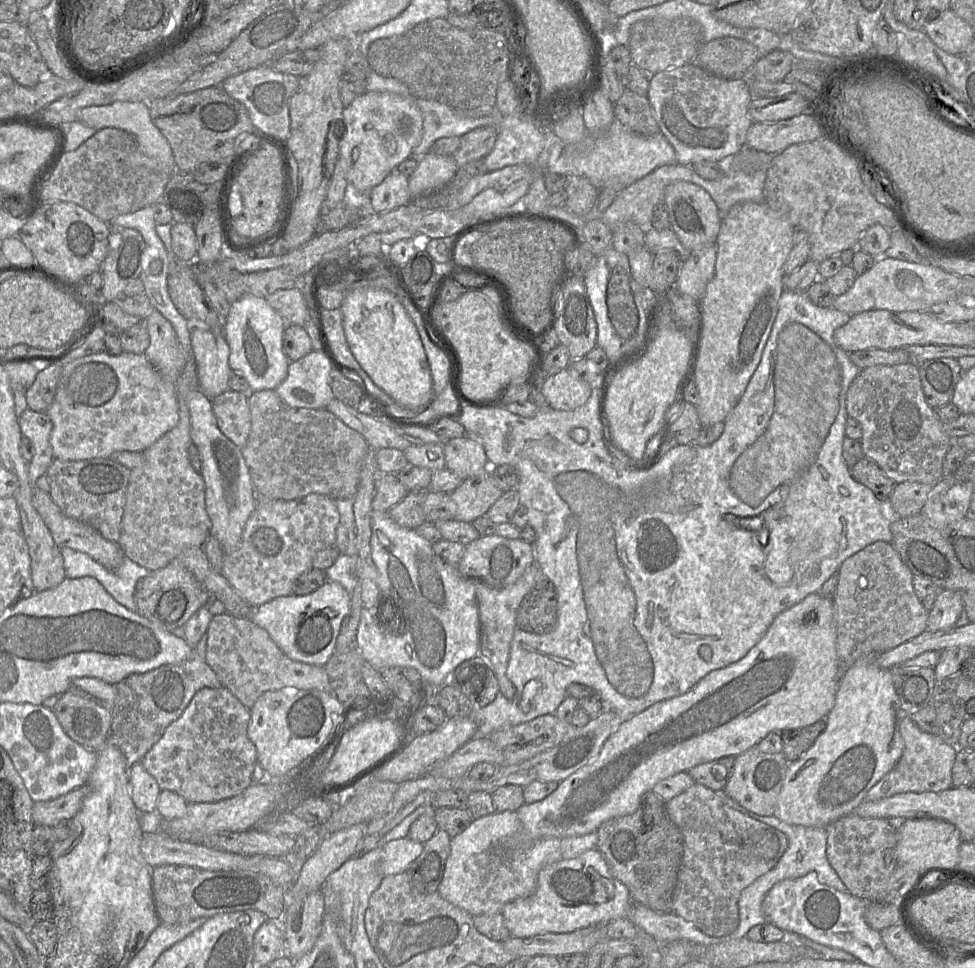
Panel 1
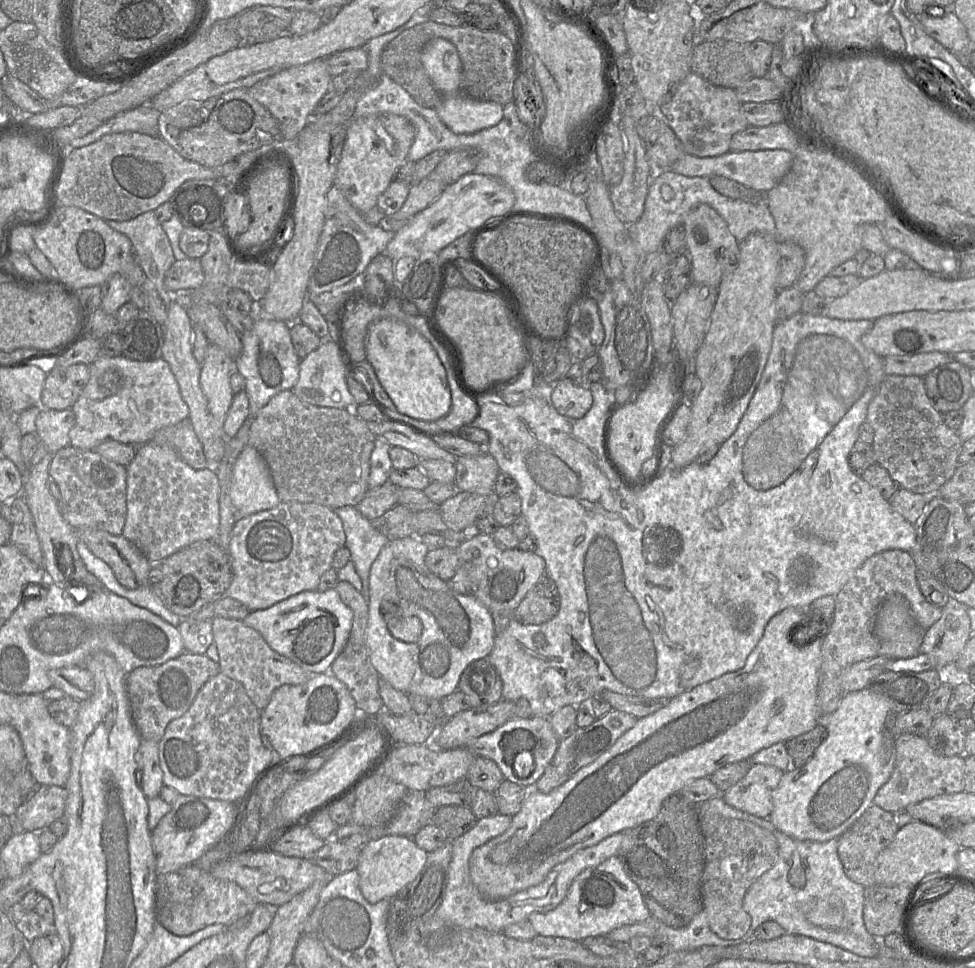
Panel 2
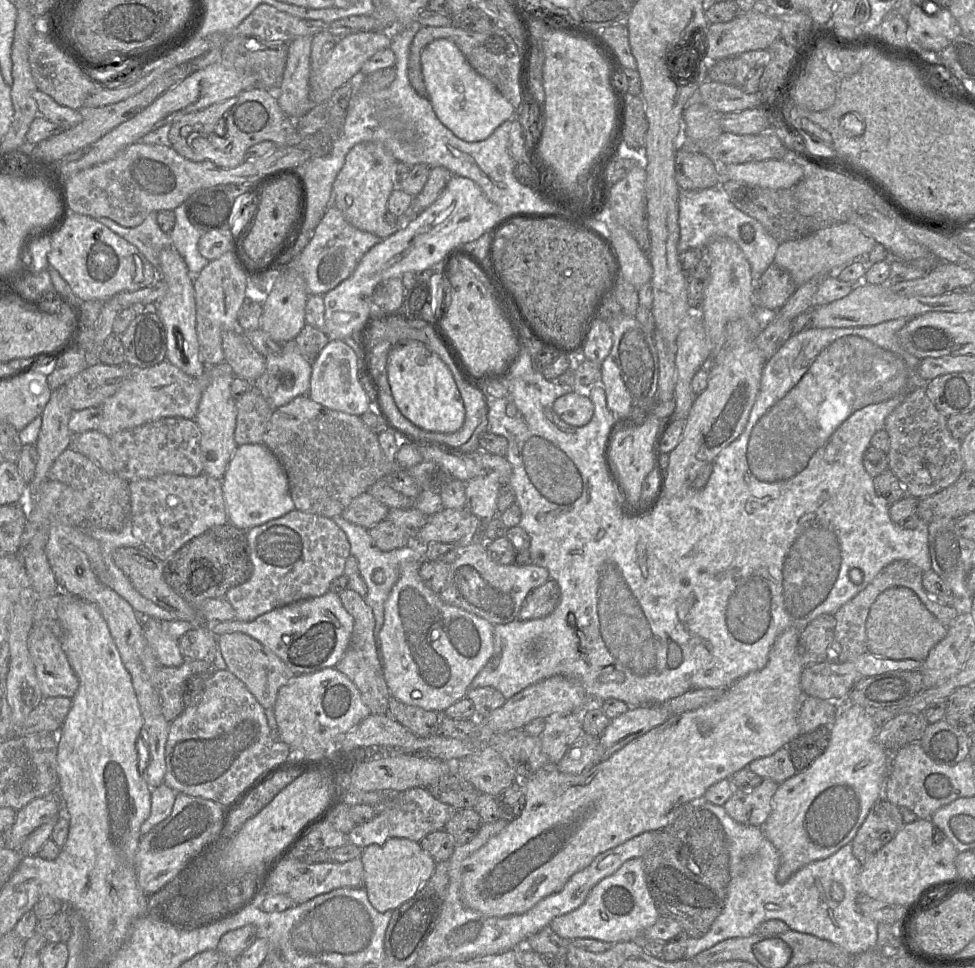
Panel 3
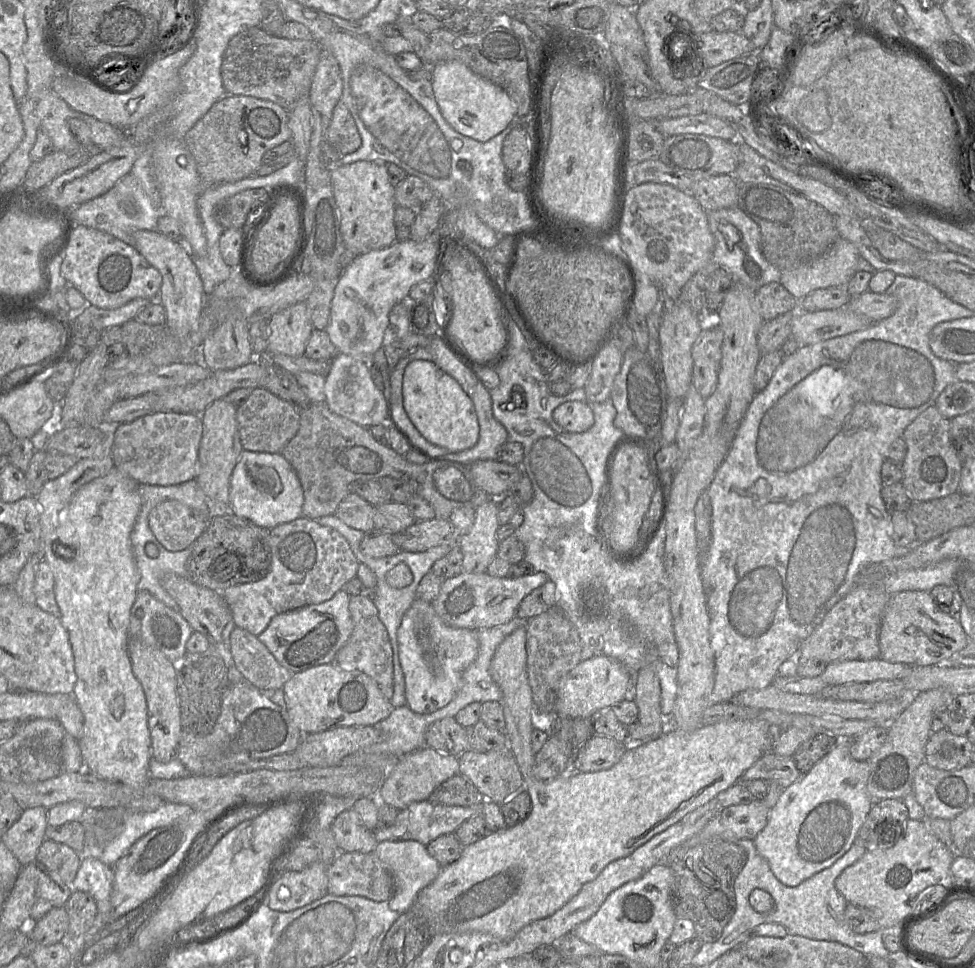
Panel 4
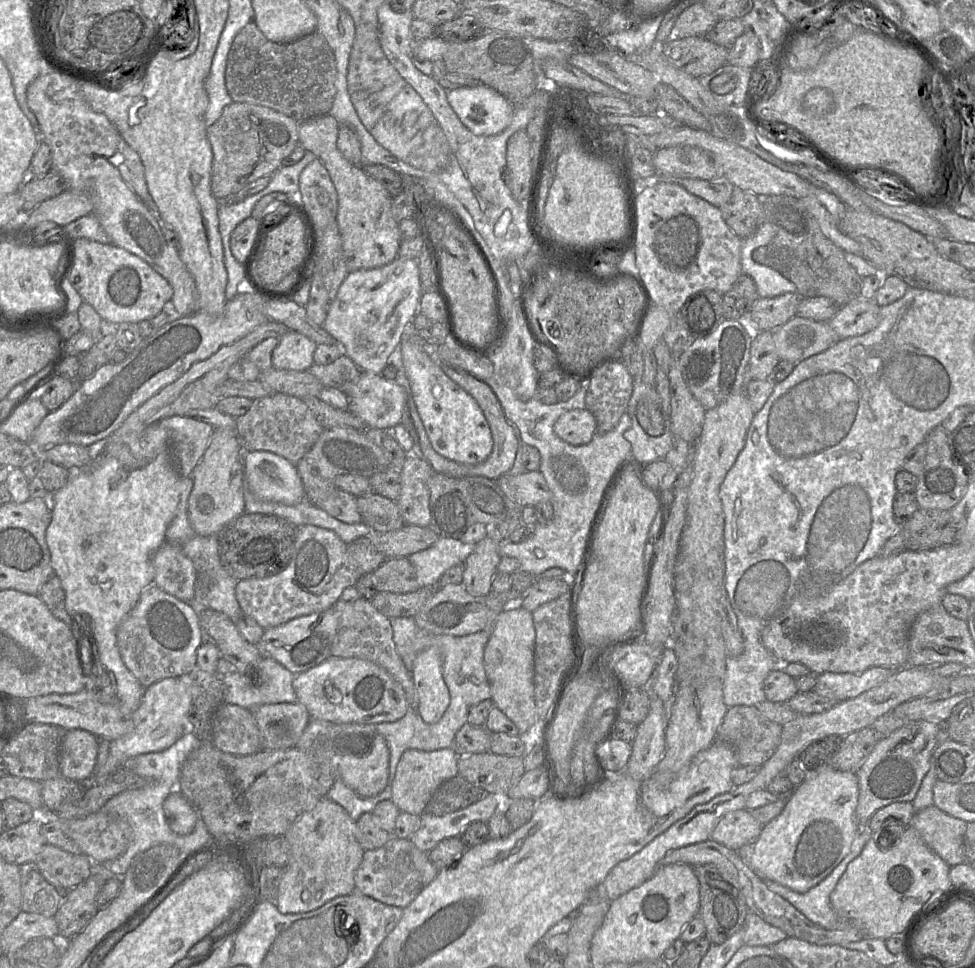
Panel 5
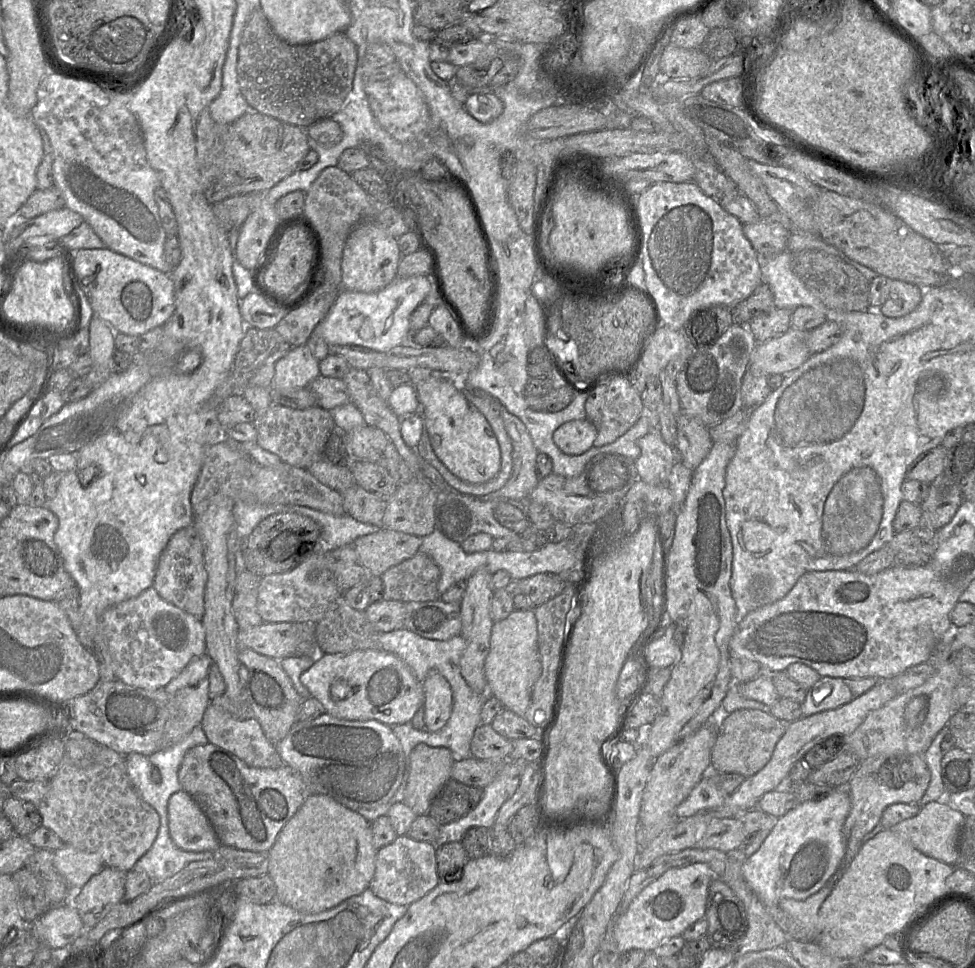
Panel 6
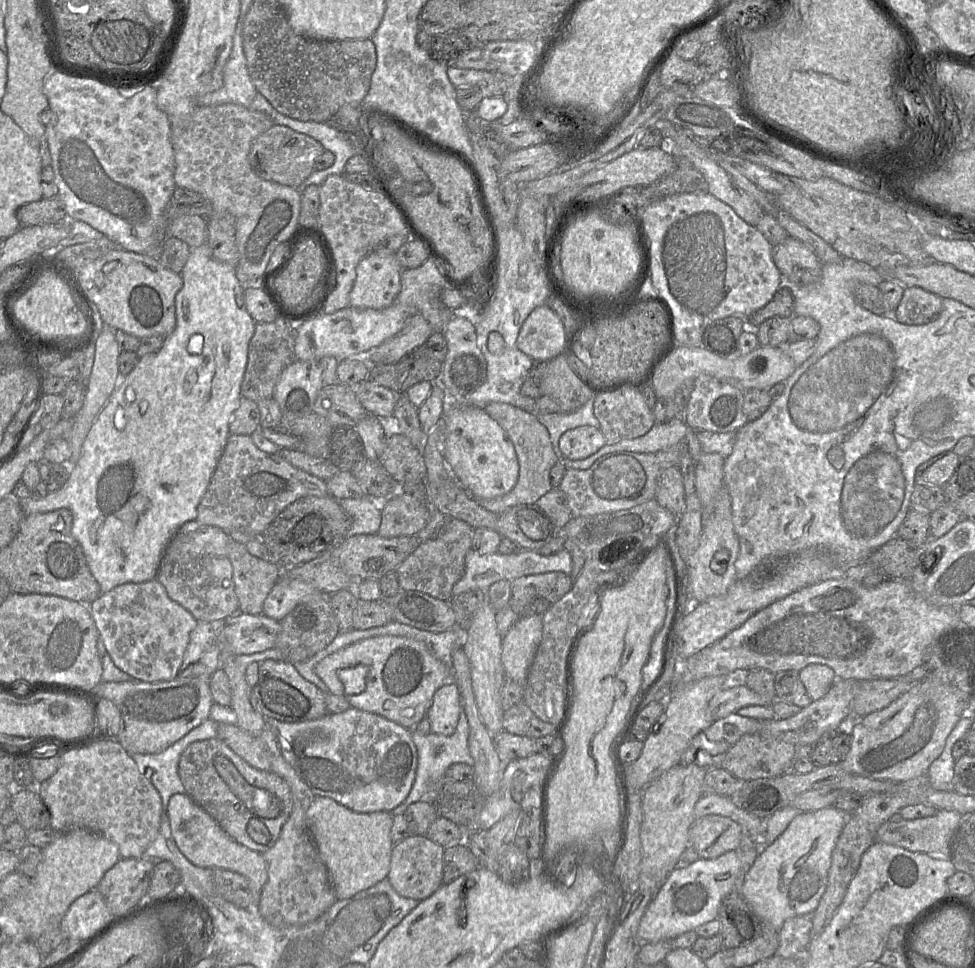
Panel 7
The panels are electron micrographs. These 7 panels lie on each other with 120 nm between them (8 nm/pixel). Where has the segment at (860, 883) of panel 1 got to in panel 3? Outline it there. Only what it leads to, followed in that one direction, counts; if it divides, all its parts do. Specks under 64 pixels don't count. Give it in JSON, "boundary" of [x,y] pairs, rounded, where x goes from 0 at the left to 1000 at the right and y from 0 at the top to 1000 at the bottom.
{"boundary":[[[903,824],[873,869],[875,883],[885,894],[913,870],[926,852],[923,835],[908,824]]]}

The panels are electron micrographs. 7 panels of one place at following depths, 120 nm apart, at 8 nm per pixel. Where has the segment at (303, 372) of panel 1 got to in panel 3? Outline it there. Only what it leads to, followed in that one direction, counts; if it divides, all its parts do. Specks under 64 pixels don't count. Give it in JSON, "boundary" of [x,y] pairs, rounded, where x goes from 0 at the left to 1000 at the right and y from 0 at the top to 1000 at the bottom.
{"boundary":[[[339,351],[332,360],[331,362],[328,364],[327,368],[325,369],[325,371],[323,372],[323,374],[320,376],[320,386],[319,386],[319,392],[318,392],[318,402],[317,405],[315,407],[320,413],[322,413],[323,415],[337,421],[341,424],[345,424],[345,425],[350,425],[356,428],[360,428],[360,429],[365,429],[365,430],[370,430],[372,427],[374,427],[375,425],[377,425],[378,423],[386,423],[386,427],[388,427],[388,423],[384,420],[381,420],[381,416],[379,413],[376,409],[375,404],[373,403],[369,393],[368,393],[368,381],[367,381],[367,368],[365,366],[365,364],[359,358],[357,357],[352,351]]]}

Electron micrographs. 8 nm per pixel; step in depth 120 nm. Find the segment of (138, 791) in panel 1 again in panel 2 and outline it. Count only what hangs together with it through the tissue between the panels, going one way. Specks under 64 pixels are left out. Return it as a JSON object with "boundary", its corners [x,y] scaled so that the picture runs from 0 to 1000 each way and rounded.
{"boundary":[[[144,764],[139,778],[143,795],[146,799],[145,814],[151,825],[164,822],[167,811],[167,796],[163,786],[163,767]]]}

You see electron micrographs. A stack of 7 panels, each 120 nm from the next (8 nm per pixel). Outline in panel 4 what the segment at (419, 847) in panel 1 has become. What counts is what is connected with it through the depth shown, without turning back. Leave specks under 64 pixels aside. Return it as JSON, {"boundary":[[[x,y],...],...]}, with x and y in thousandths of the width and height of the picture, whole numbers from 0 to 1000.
{"boundary":[[[425,868],[392,869],[386,873],[383,881],[402,905],[404,921],[398,930],[398,936],[409,944],[421,938],[429,923],[448,906],[452,897],[451,893],[440,883],[437,874]]]}

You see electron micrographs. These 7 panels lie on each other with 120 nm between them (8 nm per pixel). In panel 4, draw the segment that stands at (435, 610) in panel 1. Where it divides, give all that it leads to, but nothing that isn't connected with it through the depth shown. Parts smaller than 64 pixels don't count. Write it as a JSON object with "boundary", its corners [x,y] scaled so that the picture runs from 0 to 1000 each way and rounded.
{"boundary":[[[427,618],[407,651],[408,676],[415,701],[416,729],[429,738],[441,738],[462,726],[474,709],[474,696],[488,681],[491,663],[487,651],[468,649],[454,643],[443,624]]]}

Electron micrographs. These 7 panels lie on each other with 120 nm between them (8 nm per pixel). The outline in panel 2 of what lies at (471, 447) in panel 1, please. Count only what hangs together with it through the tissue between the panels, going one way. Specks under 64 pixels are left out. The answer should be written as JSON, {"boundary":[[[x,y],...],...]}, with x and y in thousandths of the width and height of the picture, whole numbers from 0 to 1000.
{"boundary":[[[501,467],[470,472],[467,483],[466,501],[469,507],[507,512],[507,502],[513,487],[508,474]]]}

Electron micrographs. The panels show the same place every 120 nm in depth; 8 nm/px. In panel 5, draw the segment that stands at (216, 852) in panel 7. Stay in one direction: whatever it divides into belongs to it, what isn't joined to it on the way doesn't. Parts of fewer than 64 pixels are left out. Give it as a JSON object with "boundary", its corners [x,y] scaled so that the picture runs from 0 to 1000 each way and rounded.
{"boundary":[[[185,817],[177,818],[170,824],[167,836],[177,860],[191,863],[199,857],[204,841]]]}

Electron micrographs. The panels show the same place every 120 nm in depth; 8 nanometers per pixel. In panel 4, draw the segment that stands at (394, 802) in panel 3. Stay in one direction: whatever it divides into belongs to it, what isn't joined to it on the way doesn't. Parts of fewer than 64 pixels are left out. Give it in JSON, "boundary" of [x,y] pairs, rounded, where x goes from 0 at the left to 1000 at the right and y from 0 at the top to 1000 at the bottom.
{"boundary":[[[434,826],[408,837],[406,846],[401,853],[385,855],[382,858],[388,871],[396,868],[425,868],[437,874],[452,863],[466,861],[473,850],[491,840],[493,840],[493,833],[458,833]]]}

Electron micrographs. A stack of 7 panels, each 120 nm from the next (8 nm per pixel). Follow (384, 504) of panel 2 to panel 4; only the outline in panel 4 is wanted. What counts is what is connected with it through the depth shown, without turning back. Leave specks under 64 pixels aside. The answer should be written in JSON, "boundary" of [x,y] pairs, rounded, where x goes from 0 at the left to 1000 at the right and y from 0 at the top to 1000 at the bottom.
{"boundary":[[[359,508],[347,522],[343,532],[360,545],[376,551],[384,546],[385,524]]]}

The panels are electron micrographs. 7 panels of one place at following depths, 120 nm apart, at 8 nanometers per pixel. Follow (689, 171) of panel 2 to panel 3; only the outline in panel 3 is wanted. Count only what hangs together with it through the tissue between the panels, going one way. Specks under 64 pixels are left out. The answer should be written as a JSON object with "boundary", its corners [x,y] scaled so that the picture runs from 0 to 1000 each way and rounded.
{"boundary":[[[787,164],[735,171],[741,186],[762,187],[790,195],[812,194],[825,182],[825,173],[803,164]]]}

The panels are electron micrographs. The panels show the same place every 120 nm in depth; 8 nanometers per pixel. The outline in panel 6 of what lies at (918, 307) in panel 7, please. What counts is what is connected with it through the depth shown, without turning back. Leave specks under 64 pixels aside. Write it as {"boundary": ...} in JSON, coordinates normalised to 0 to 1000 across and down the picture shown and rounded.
{"boundary":[[[915,289],[910,310],[903,316],[907,326],[926,327],[937,321],[946,309],[946,299],[931,291]]]}

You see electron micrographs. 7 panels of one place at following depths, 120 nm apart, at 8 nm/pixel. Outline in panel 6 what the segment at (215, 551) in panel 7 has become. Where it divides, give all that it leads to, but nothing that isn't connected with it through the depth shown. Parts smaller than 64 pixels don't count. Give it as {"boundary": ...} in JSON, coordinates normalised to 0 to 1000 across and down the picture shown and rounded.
{"boundary":[[[195,542],[185,546],[172,559],[163,575],[156,606],[166,619],[206,640],[211,601],[207,559],[201,546]]]}

